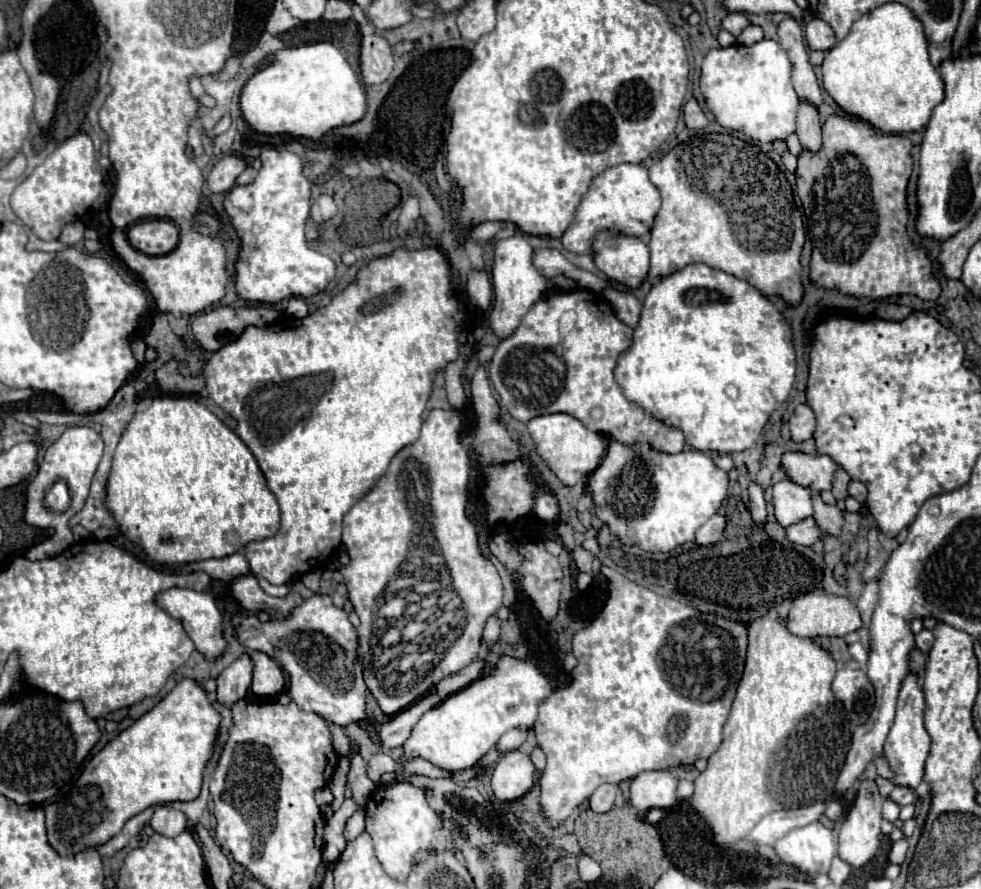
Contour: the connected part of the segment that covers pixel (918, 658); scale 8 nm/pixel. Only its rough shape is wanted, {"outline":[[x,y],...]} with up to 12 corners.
{"outline":[[918,648],[910,654],[910,670],[922,676],[926,656]]}

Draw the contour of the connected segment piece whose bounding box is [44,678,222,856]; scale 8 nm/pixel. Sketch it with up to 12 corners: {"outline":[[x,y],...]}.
{"outline":[[180,680],[46,808],[62,856],[200,796],[222,714]]}

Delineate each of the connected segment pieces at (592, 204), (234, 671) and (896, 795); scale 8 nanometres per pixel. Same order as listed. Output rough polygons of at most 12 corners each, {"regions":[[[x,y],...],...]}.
{"regions":[[[642,164],[598,174],[560,242],[588,254],[602,228],[646,236],[662,204]],[[244,652],[218,676],[218,702],[232,706],[252,682]],[[896,786],[890,796],[896,804],[906,806],[916,802],[912,788]]]}

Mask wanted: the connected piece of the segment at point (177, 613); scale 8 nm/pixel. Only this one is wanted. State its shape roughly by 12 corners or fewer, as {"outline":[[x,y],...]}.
{"outline":[[170,588],[156,600],[206,660],[228,650],[212,594]]}

